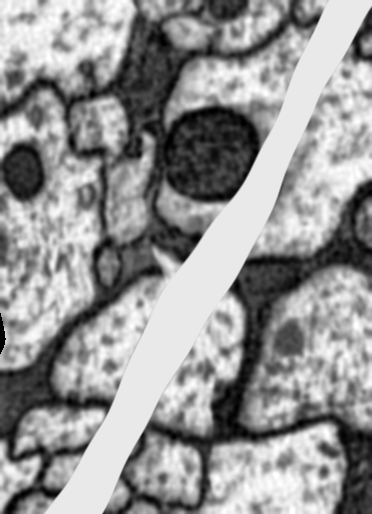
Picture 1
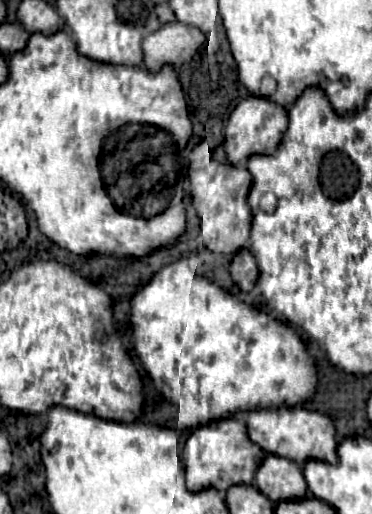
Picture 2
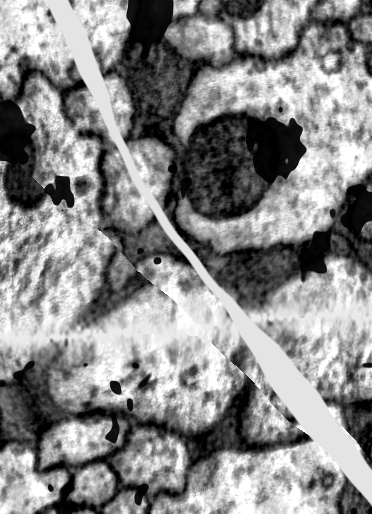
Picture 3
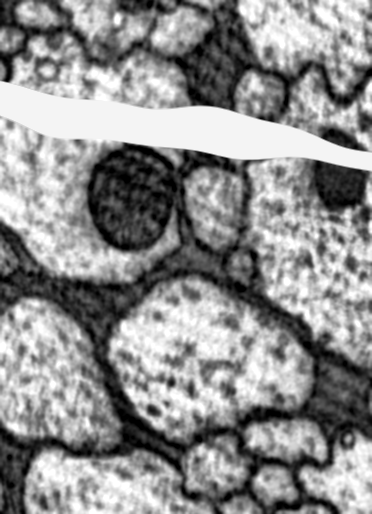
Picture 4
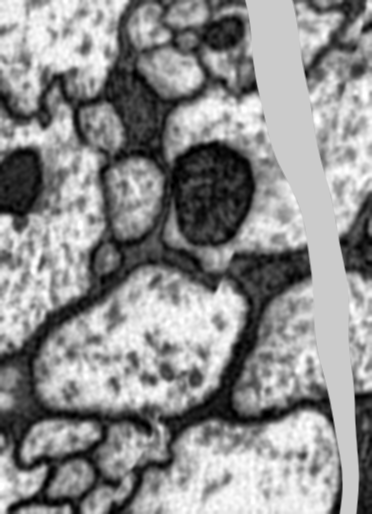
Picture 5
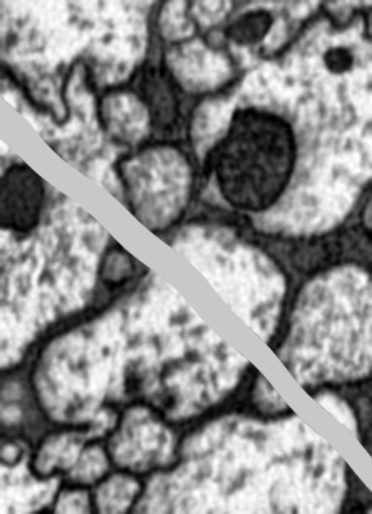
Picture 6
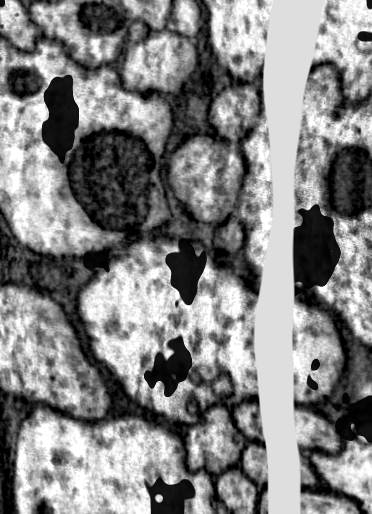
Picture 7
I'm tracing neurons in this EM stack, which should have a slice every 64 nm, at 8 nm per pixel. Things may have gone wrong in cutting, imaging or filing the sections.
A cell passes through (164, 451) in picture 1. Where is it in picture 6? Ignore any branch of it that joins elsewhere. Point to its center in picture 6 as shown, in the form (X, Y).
(141, 444)

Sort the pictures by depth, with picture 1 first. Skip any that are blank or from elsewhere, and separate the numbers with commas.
1, 2, 3, 4, 5, 6, 7

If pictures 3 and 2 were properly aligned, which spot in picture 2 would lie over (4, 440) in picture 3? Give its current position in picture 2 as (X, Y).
(365, 432)

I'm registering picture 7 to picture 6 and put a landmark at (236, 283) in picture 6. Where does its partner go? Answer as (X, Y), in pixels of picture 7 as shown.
(144, 305)

